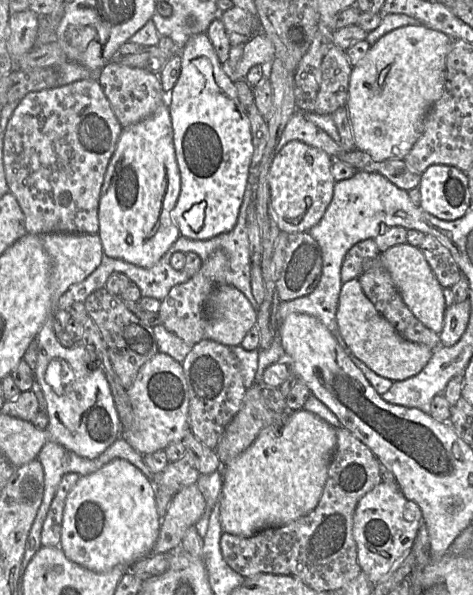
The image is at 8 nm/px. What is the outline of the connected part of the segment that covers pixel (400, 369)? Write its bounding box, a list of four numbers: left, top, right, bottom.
[336,278,433,381]

